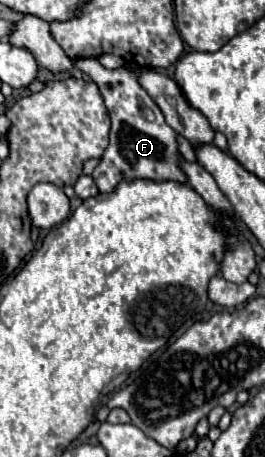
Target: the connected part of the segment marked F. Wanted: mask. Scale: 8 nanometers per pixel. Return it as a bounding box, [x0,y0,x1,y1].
[75,59,185,193]

